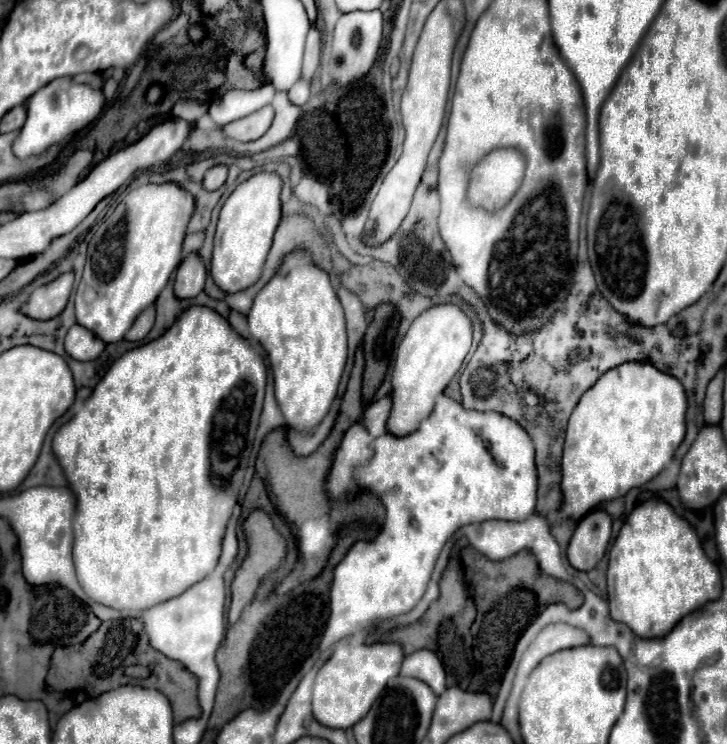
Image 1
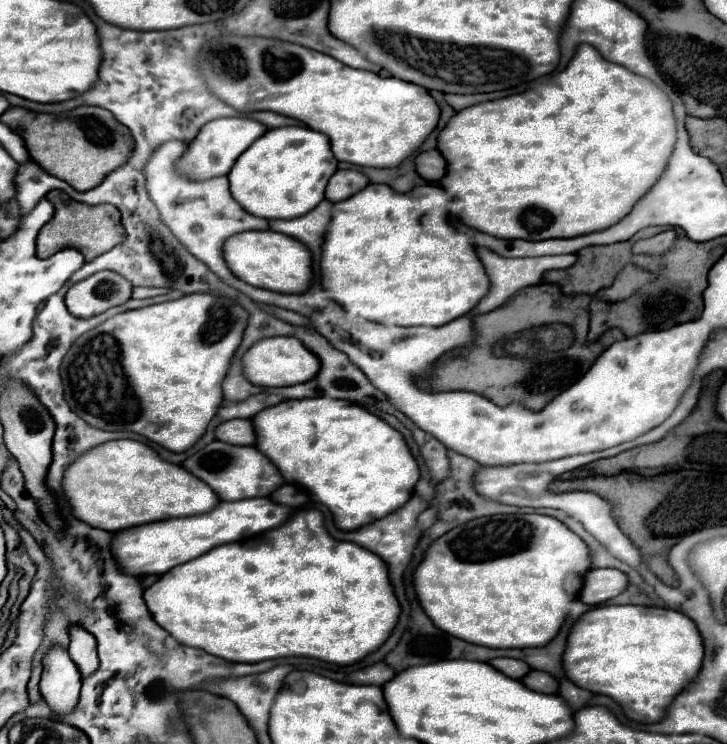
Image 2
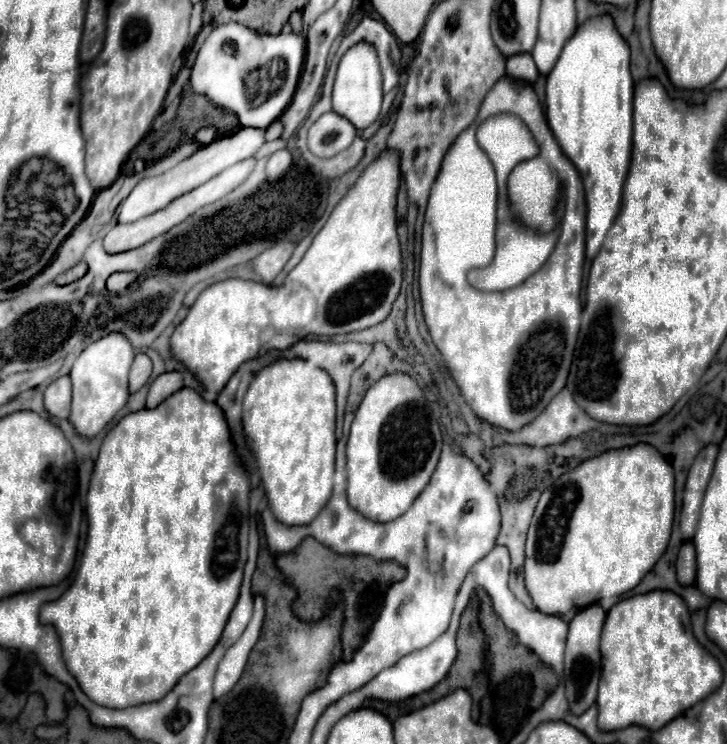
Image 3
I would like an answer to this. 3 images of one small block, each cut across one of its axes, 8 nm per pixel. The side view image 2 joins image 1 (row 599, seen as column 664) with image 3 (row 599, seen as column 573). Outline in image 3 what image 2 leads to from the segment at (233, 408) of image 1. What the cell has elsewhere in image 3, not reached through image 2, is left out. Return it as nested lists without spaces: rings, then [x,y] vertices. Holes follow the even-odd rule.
[[[182,388],[180,392],[172,394],[172,398],[164,400],[164,404],[160,404],[160,408],[154,408],[152,412],[144,408],[140,412],[124,416],[106,434],[98,460],[94,464],[94,472],[92,472],[90,488],[86,496],[88,538],[86,538],[86,546],[84,546],[84,554],[82,554],[76,578],[58,600],[44,604],[44,608],[40,610],[40,622],[52,624],[58,632],[62,656],[64,656],[64,664],[68,672],[76,678],[82,692],[94,704],[114,708],[114,710],[124,710],[130,706],[162,700],[180,682],[180,678],[188,674],[192,668],[196,668],[202,662],[202,658],[208,656],[212,648],[218,644],[220,634],[224,632],[228,614],[236,606],[238,590],[242,582],[242,568],[248,558],[248,522],[246,522],[246,534],[240,534],[242,520],[238,512],[228,514],[228,511],[232,508],[232,504],[240,511],[249,511],[249,496],[250,482],[232,448],[230,432],[222,416],[222,410],[216,406],[216,402],[206,402],[198,392],[190,388]]]

